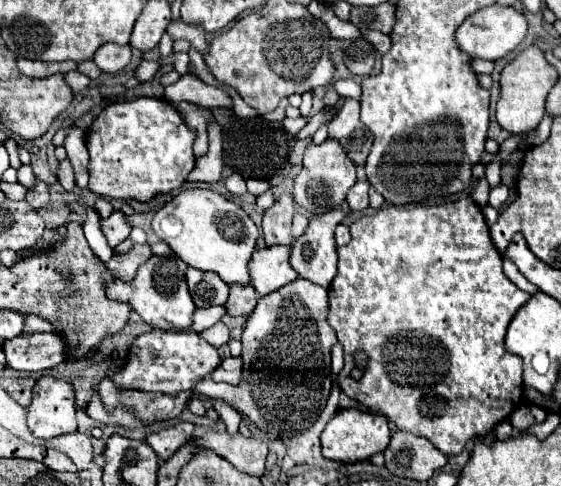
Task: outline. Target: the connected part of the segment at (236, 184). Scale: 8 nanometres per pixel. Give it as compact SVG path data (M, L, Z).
M231 175L231 177L227 177L227 181L225 181L225 185L227 185L227 189L233 193L233 195L243 195L243 193L247 193L247 185L245 185L245 179L241 177L241 175Z

